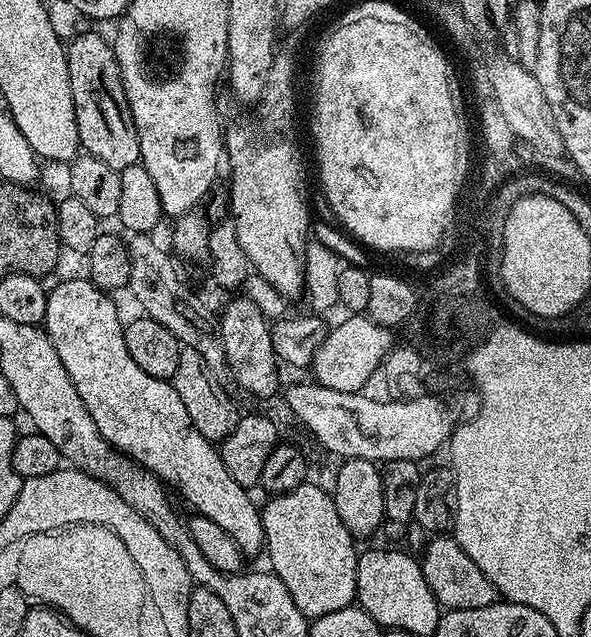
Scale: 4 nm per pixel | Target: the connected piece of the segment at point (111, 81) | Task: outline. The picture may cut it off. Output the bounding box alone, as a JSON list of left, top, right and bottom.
[66,31,140,170]

